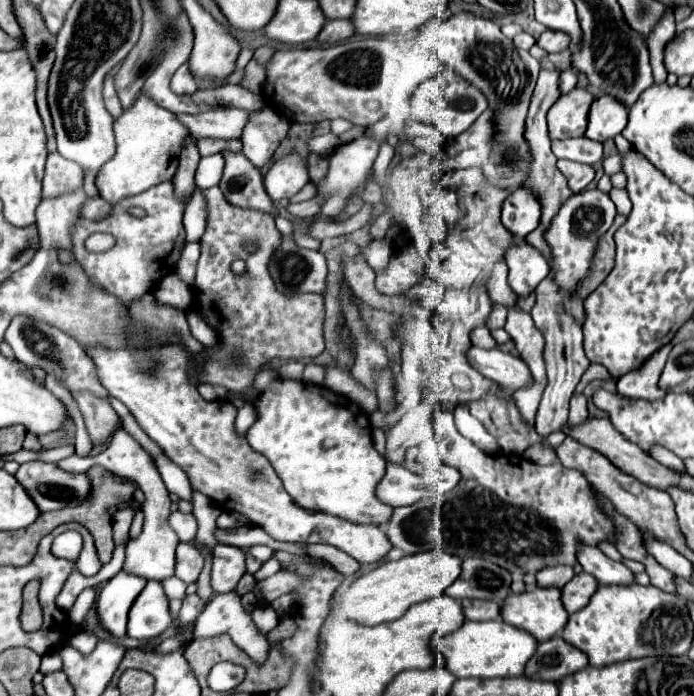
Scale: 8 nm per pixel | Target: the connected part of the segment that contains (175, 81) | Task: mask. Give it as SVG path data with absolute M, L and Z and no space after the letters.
M184 63L172 77L172 91L182 95L182 93L194 93L196 91L196 79L190 73L188 63Z

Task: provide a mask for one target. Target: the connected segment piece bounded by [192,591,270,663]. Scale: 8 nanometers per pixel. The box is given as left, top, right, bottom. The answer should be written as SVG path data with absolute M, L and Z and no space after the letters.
M232 591L232 593L224 593L224 595L214 595L208 605L204 607L204 611L198 615L196 619L196 629L194 629L194 637L192 639L206 639L206 637L214 637L218 633L228 633L232 637L232 641L242 649L254 663L264 663L270 649L270 643L266 641L266 635L262 635L250 613L246 613L242 609L240 597Z

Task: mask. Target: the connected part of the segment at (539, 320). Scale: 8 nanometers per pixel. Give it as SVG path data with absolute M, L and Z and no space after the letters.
M546 277L538 285L536 295L538 299L532 309L532 319L546 339L544 359L546 359L546 371L548 371L548 385L536 413L536 431L546 439L552 431L562 429L562 425L568 421L568 401L580 377L590 367L590 361L584 355L582 327L576 325L576 319L564 309L564 301L568 299L568 293L560 289L550 277Z

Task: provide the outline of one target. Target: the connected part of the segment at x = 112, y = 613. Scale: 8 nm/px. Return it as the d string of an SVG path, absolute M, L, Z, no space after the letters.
M128 571L114 575L98 595L96 609L102 625L116 637L126 635L126 617L134 599L144 589L146 579L136 577Z

